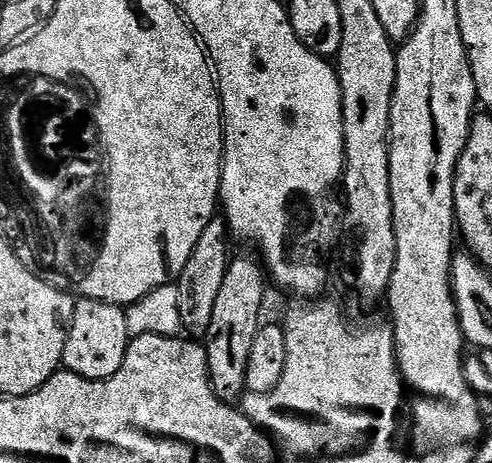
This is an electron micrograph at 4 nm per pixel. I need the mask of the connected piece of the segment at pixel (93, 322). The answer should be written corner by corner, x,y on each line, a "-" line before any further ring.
82,297
75,300
74,315
68,322
62,369
93,381
108,379
120,371
131,340
123,306

